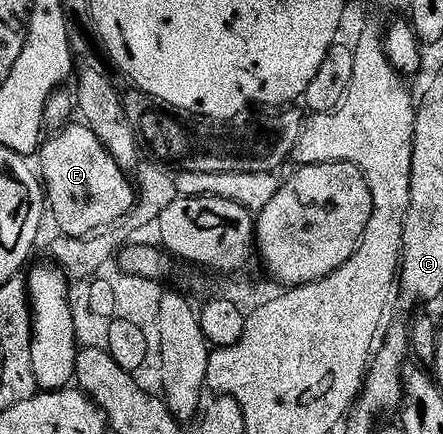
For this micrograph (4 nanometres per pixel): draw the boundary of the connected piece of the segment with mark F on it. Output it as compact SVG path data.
M71 124L48 140L50 142L39 150L39 177L45 188L48 213L57 221L64 237L85 234L93 227L112 222L129 209L137 191L134 179L115 161L111 152L107 152L89 126Z

